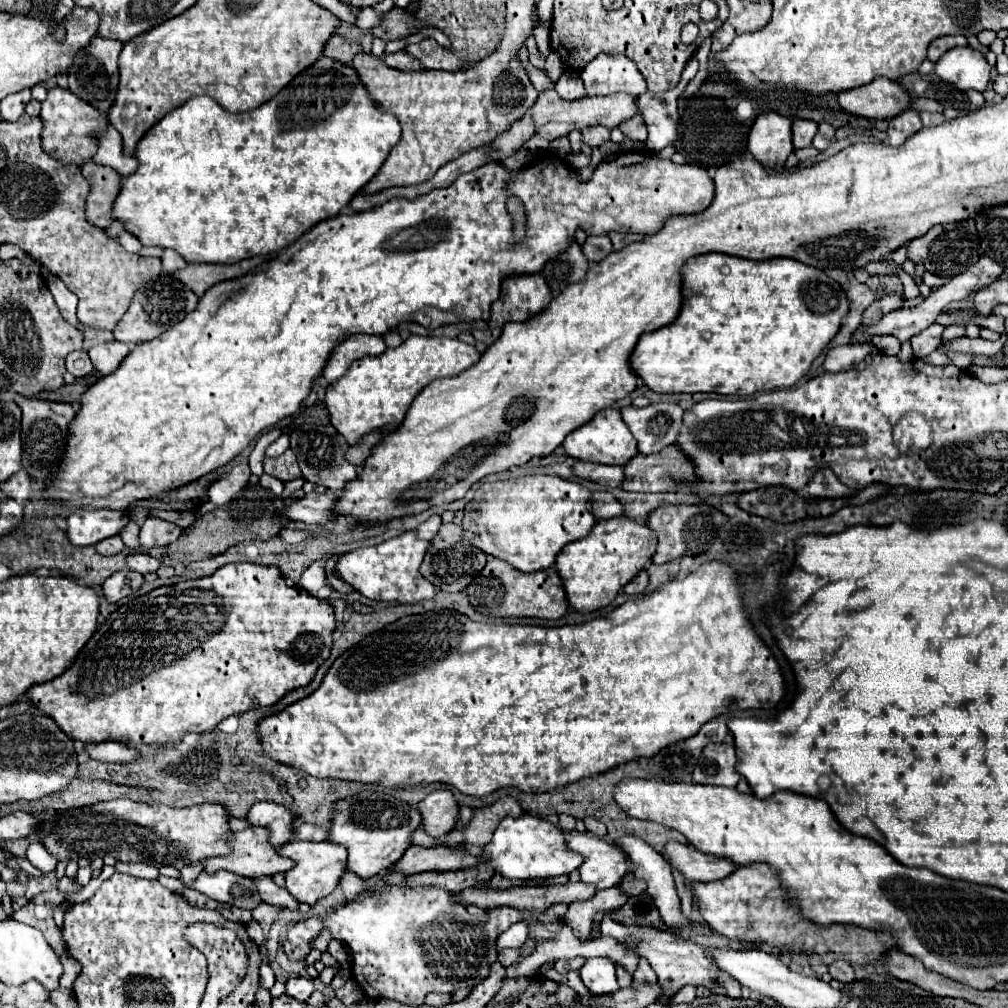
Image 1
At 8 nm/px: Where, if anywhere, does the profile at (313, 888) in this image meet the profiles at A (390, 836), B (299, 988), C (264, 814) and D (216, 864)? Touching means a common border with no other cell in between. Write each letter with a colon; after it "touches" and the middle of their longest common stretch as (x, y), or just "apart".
A: touches (341, 846)
B: apart
C: touches (284, 842)
D: touches (287, 858)

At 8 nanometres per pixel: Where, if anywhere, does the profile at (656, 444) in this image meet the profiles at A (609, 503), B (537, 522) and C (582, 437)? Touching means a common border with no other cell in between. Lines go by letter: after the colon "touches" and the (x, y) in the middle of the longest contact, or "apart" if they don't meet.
A: apart
B: apart
C: touches (629, 430)

